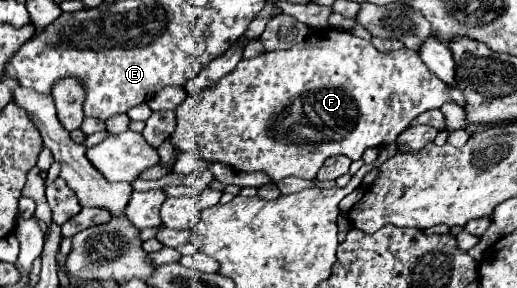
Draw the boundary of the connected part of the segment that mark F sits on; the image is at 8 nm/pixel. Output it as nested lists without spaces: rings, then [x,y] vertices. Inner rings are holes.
[[[320,28],[288,50],[240,60],[234,72],[220,78],[212,88],[188,96],[176,108],[178,126],[170,138],[178,150],[192,152],[210,162],[222,162],[242,172],[264,172],[272,182],[288,176],[314,180],[326,158],[344,154],[350,160],[360,160],[364,150],[392,144],[416,116],[440,108],[448,100],[464,106],[462,92],[448,88],[448,84],[432,74],[422,64],[418,52],[408,48],[378,52],[370,40],[362,40],[352,32]]]

